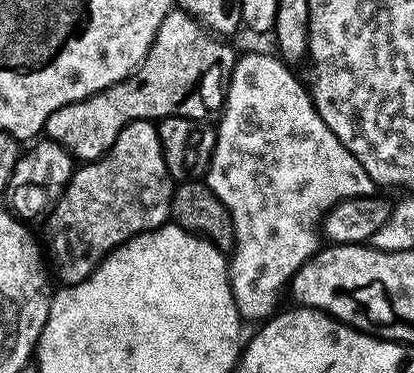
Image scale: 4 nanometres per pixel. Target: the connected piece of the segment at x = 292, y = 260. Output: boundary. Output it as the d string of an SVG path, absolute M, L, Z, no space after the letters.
M246 54L235 61L226 101L216 122L216 144L204 179L232 216L234 249L228 258L230 287L239 316L253 324L274 317L279 309L278 301L282 294L284 298L284 291L298 269L318 253L320 227L327 210L349 198L371 197L376 190L376 183L364 172L362 162L324 124L303 79L301 82L281 57L271 54Z

